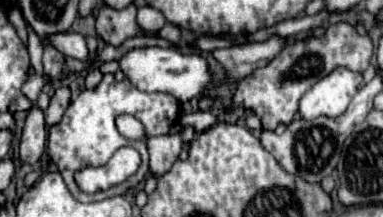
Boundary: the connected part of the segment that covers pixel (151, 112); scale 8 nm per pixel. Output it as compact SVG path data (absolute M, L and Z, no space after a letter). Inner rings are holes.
M104 75L104 79L100 81L100 85L96 89L84 89L66 109L64 117L60 123L52 125L48 131L48 155L50 159L58 165L58 171L62 173L68 189L72 191L72 195L78 201L102 201L106 197L114 197L114 195L124 195L130 187L134 187L138 181L142 181L148 173L148 149L146 149L146 141L130 141L126 137L122 137L116 131L116 117L118 115L134 115L138 121L142 121L144 131L148 137L154 135L166 135L170 133L172 123L178 119L180 115L180 103L168 95L168 93L144 93L140 89L136 89L128 79L124 81L116 81L114 75ZM130 145L134 147L140 155L142 155L142 163L140 169L122 185L116 185L108 191L104 191L104 195L84 195L76 181L74 181L74 173L84 169L84 167L100 167L104 163L108 163L108 159L114 155L116 149Z

